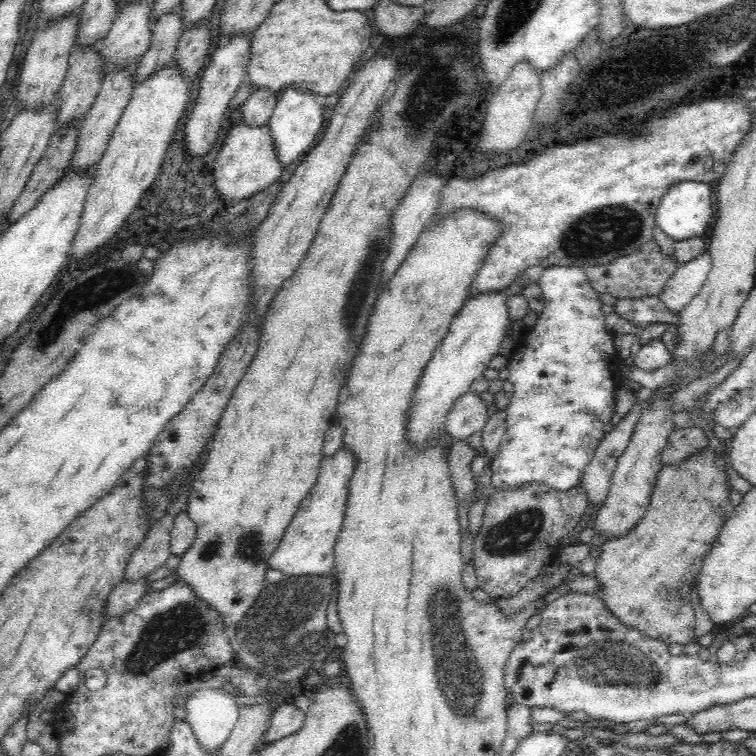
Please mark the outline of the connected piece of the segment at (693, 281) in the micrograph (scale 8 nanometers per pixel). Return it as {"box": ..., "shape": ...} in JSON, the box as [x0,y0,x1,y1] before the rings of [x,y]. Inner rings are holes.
{"box":[659,252,712,314],"shape":[[[707,252],[690,262],[678,264],[659,295],[665,308],[679,314],[680,310],[690,303],[690,299],[699,294],[710,270],[712,270],[712,257]]]}

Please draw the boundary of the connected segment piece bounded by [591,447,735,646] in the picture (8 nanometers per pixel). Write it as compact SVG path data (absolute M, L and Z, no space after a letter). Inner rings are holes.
M708 447L703 453L692 455L679 465L662 467L661 471L658 472L658 476L656 476L656 484L654 484L652 490L652 498L649 499L648 510L644 512L644 518L636 526L632 526L632 530L625 531L624 534L609 539L601 546L602 553L596 561L597 566L595 572L591 576L596 577L598 583L603 586L603 591L597 593L597 596L600 597L601 604L604 605L604 608L608 609L608 612L616 617L616 620L620 621L620 624L638 629L650 638L658 639L666 643L666 646L670 644L681 644L684 646L691 641L694 636L695 618L694 608L692 608L692 602L690 601L690 592L694 590L697 575L700 573L705 554L712 548L712 545L716 542L716 538L718 538L720 529L726 524L726 521L732 516L735 509L735 506L730 503L731 488L728 484L728 475L724 471L725 465L728 465L727 455L723 454L721 457L716 457L714 450Z

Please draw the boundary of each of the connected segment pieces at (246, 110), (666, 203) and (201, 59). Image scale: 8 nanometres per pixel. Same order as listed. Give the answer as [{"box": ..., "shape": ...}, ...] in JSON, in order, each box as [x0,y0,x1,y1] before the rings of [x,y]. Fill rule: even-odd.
[{"box":[241,89,277,127],"shape":[[[256,89],[243,103],[241,122],[252,127],[264,126],[277,106],[276,94],[268,89]]]},{"box":[655,180,715,241],"shape":[[[686,180],[672,184],[662,196],[655,212],[655,223],[675,241],[709,236],[712,222],[715,220],[715,195],[713,185],[705,182]]]},{"box":[173,20,212,83],"shape":[[[202,20],[189,26],[177,42],[173,64],[180,69],[180,77],[188,83],[197,83],[197,76],[208,58],[212,34],[208,22]]]}]

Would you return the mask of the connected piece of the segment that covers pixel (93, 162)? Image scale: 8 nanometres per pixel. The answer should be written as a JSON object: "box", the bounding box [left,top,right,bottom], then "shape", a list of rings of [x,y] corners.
{"box":[67,66,135,175],"shape":[[[134,66],[126,69],[112,69],[108,76],[103,79],[102,88],[100,88],[100,92],[98,92],[98,96],[94,100],[94,105],[82,119],[80,130],[78,130],[76,148],[72,152],[72,160],[70,160],[70,166],[67,169],[68,173],[81,175],[84,171],[96,170],[97,163],[104,156],[109,138],[133,95],[135,89],[134,81],[132,81],[133,70]]]}

